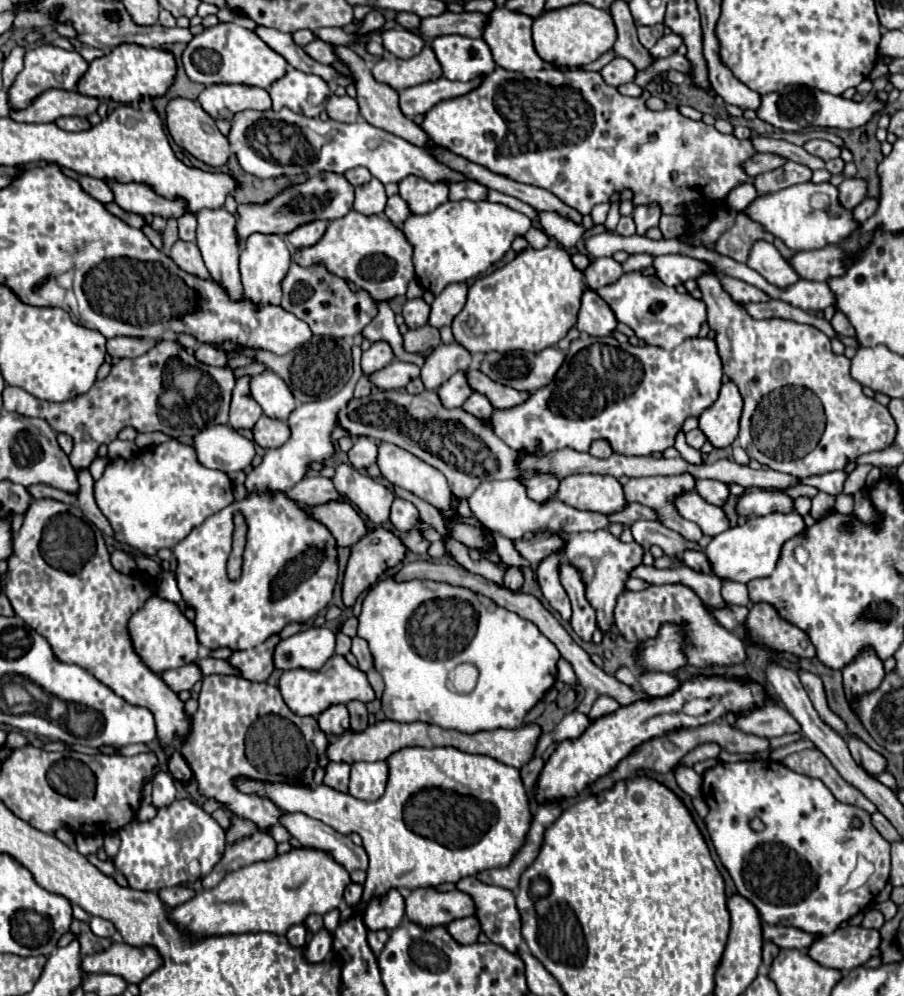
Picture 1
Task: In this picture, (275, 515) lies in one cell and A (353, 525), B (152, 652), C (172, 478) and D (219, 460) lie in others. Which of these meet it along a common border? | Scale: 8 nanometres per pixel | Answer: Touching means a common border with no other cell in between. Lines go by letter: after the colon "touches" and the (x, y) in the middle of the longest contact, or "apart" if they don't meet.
A: touches (322, 524)
B: touches (197, 634)
C: touches (201, 524)
D: apart

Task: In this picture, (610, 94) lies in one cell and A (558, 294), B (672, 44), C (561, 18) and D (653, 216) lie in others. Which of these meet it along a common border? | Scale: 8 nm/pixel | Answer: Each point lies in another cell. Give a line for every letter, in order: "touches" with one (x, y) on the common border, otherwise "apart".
A: apart
B: apart
C: touches (560, 67)
D: touches (651, 204)

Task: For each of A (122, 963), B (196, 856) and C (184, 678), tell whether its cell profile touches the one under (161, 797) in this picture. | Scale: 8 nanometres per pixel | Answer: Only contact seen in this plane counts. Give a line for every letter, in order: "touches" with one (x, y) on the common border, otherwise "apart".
A: apart
B: touches (167, 804)
C: apart

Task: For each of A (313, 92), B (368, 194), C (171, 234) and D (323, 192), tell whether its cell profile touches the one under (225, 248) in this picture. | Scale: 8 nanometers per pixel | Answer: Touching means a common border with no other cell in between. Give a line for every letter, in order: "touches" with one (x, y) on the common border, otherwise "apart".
A: apart
B: apart
C: apart
D: touches (237, 231)

